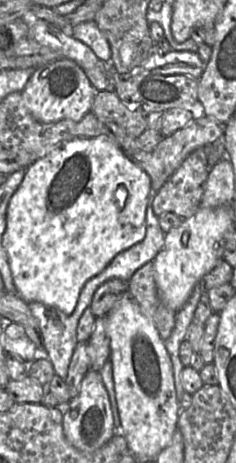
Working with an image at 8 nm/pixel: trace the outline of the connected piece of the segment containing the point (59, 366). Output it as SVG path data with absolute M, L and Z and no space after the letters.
M102 272L92 277L85 283L80 292L77 305L70 315L66 315L56 308L40 302L31 302L28 304L31 313L37 319L39 324L42 337L42 352L44 352L45 356L51 361L55 373L63 380L65 380L67 377L69 364L78 342L77 326L79 319L85 309L90 307L95 291L101 284L103 284L100 282L105 279L99 278L100 275L102 275Z

